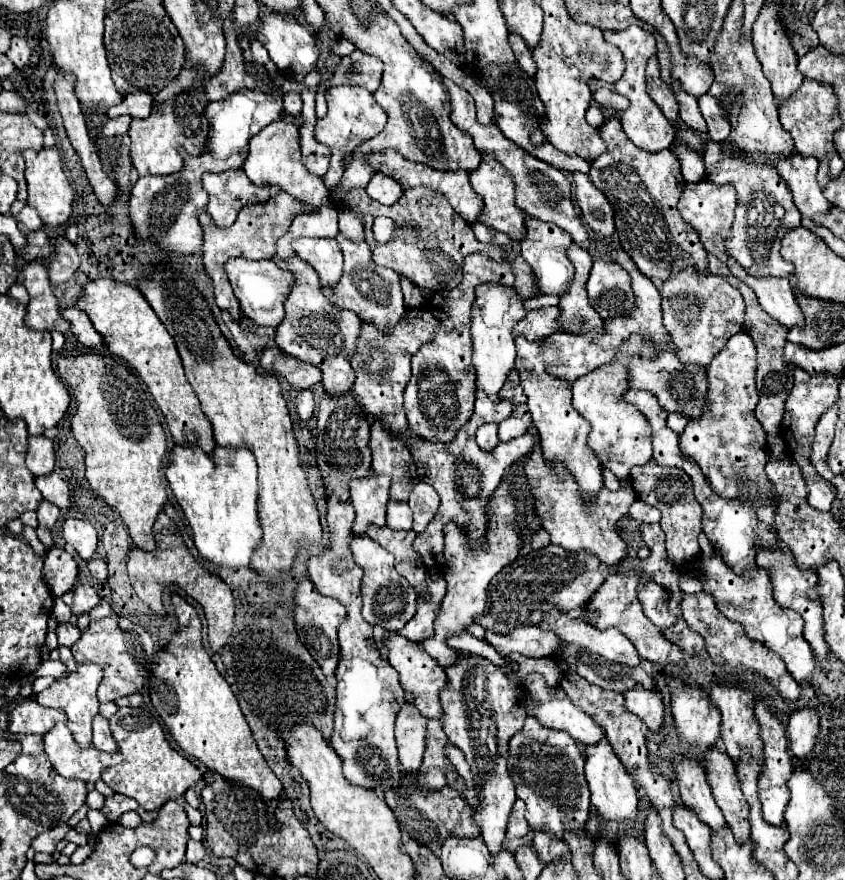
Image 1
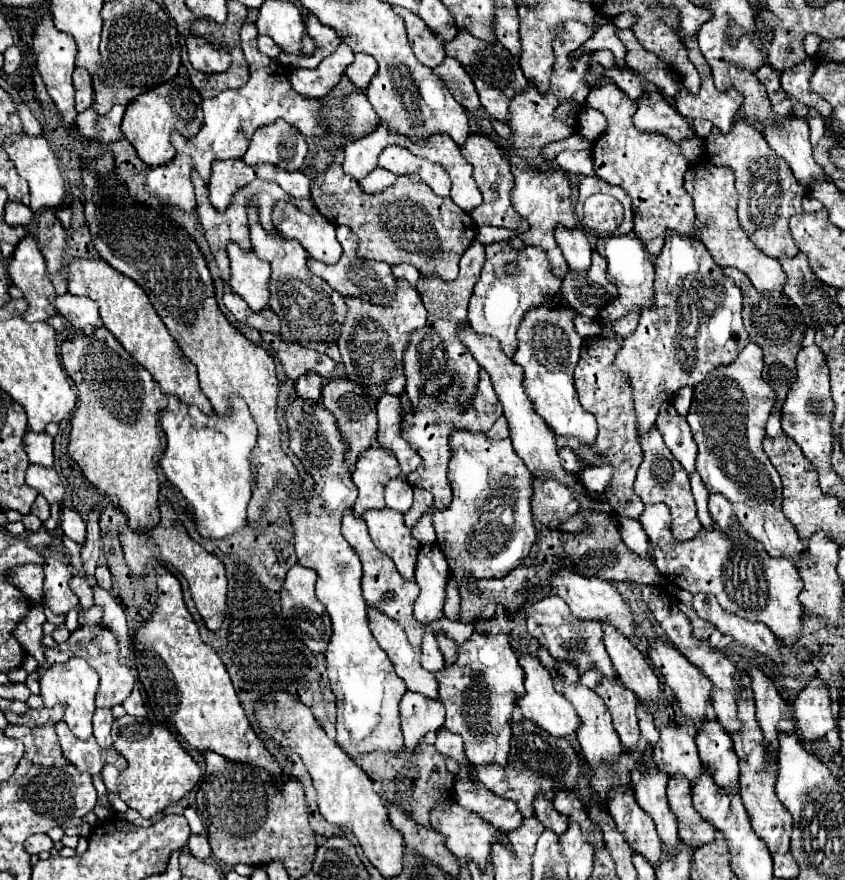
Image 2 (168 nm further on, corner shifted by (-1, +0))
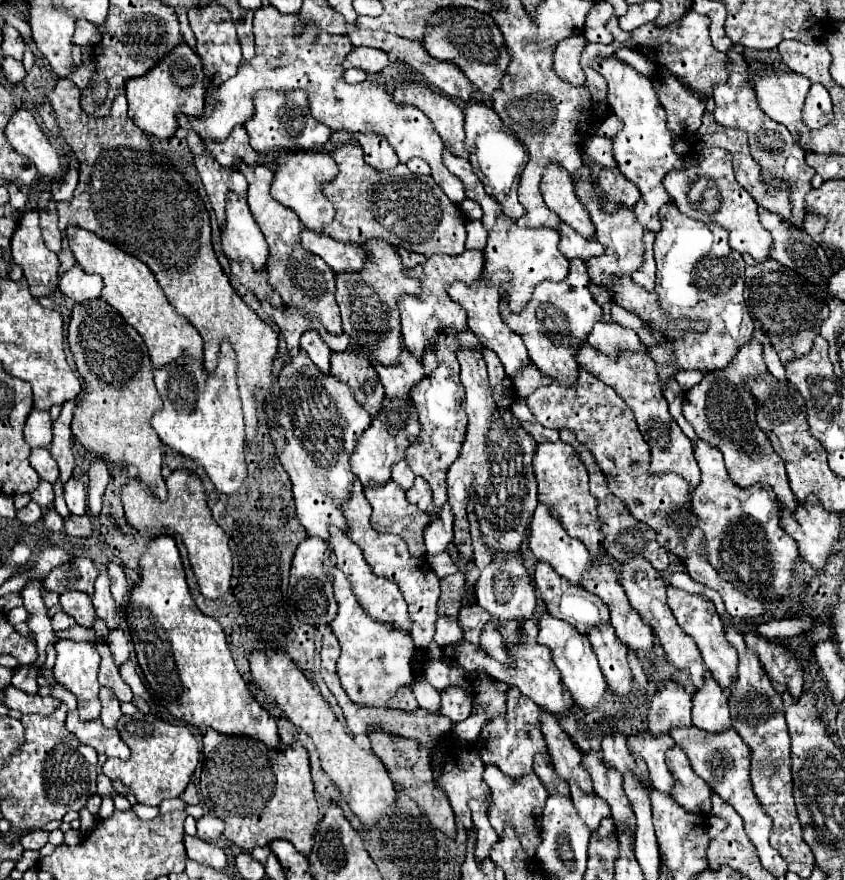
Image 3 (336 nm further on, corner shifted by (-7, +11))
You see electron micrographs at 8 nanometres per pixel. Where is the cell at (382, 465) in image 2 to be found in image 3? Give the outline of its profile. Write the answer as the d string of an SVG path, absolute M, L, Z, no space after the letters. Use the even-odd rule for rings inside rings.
M385 398L381 402L381 410L371 420L371 426L363 432L363 436L357 440L355 450L351 452L349 458L351 472L361 480L363 486L367 486L371 480L379 484L387 482L391 478L389 476L391 466L405 456L405 450L415 442L419 432L421 432L421 424L419 424L419 414L415 404L411 400Z

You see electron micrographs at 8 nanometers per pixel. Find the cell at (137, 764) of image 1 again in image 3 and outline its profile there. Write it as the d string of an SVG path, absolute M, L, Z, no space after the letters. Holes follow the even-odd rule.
M141 712L133 716L121 716L117 730L123 742L131 748L131 758L125 762L107 760L103 764L103 774L109 778L119 778L133 790L137 802L147 806L159 806L165 798L179 798L199 762L199 744L191 730L187 726L175 726L155 718L153 714Z

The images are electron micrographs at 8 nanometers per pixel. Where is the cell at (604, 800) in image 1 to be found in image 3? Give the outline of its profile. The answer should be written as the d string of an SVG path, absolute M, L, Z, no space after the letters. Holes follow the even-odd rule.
M543 612L543 616L539 618L539 638L537 640L539 640L539 644L543 644L551 650L553 662L559 668L561 680L567 686L567 690L571 692L573 700L585 710L595 708L607 690L607 682L601 674L601 668L597 664L597 658L595 658L595 652L591 648L587 634L581 634L575 626L551 616L549 612Z

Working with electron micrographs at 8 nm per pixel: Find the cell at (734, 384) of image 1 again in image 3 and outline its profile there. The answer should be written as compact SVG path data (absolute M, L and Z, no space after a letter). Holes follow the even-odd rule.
M751 340L743 348L739 348L735 360L723 370L705 372L703 380L685 392L683 398L683 416L695 428L701 440L719 446L725 456L725 466L729 470L731 480L741 488L749 488L755 484L769 484L773 492L783 500L787 510L797 506L797 500L789 488L789 480L785 474L783 460L771 448L765 432L755 424L755 398L745 388L745 376L765 376L767 366L763 362L763 350L757 340Z

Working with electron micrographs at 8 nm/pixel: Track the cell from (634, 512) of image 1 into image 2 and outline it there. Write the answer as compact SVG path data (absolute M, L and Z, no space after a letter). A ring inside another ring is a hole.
M645 505L645 511L639 517L639 523L643 525L651 545L653 545L653 557L659 567L659 571L669 577L677 587L687 589L689 593L713 593L725 611L735 613L747 621L759 621L765 623L773 635L787 647L793 647L801 633L803 633L803 607L799 603L799 593L801 593L801 577L793 563L789 559L769 559L765 555L765 549L755 541L745 535L743 529L737 529L733 535L721 535L717 531L717 525L713 525L709 531L703 529L695 539L689 543L677 543L669 531L669 507L661 505Z

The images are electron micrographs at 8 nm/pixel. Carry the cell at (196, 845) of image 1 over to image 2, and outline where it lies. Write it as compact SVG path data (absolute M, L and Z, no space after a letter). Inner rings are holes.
M191 835L187 845L189 845L191 855L201 859L201 861L211 857L211 847L209 847L209 841L207 841L207 835Z

